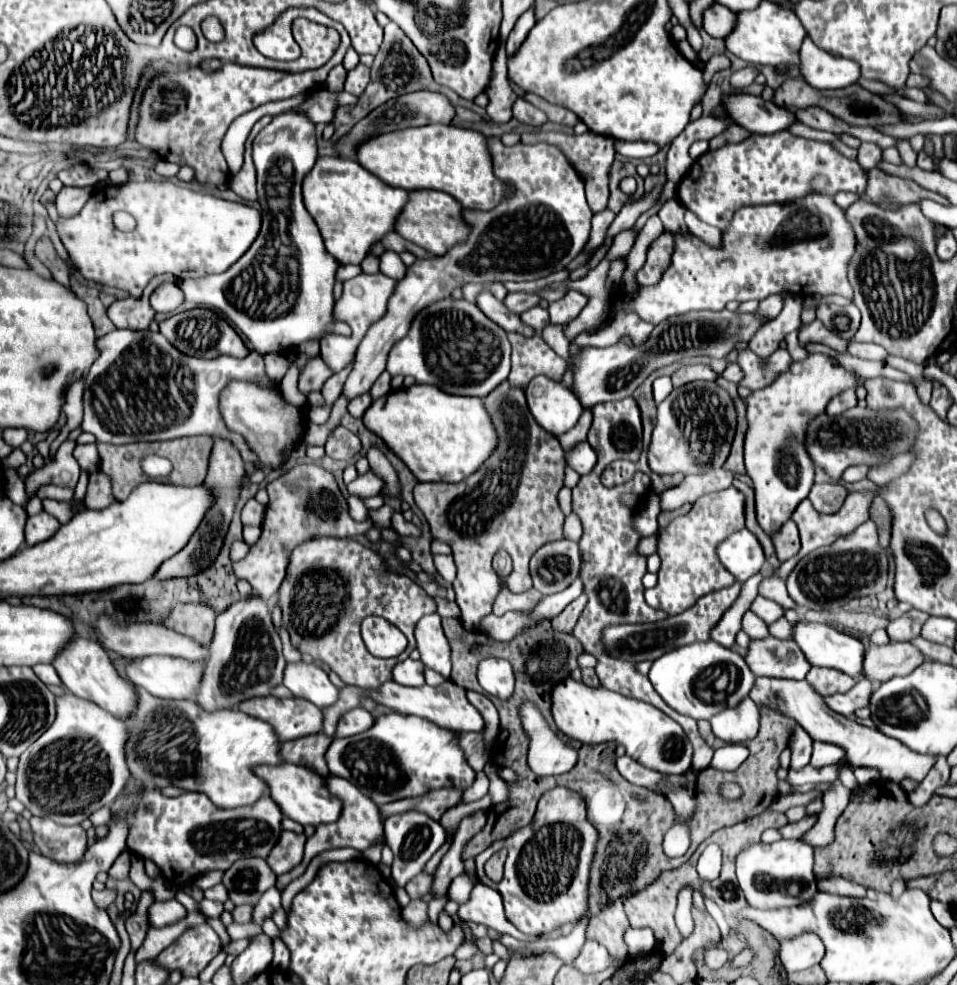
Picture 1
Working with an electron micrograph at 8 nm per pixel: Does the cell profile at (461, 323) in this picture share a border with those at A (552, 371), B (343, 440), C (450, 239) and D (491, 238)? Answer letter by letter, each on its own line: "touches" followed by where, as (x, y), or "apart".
A: touches (510, 355)
B: apart
C: apart
D: touches (409, 327)

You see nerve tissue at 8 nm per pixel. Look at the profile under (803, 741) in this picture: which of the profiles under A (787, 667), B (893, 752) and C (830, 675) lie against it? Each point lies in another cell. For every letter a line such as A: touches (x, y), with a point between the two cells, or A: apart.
A: apart
B: touches (806, 732)
C: apart

